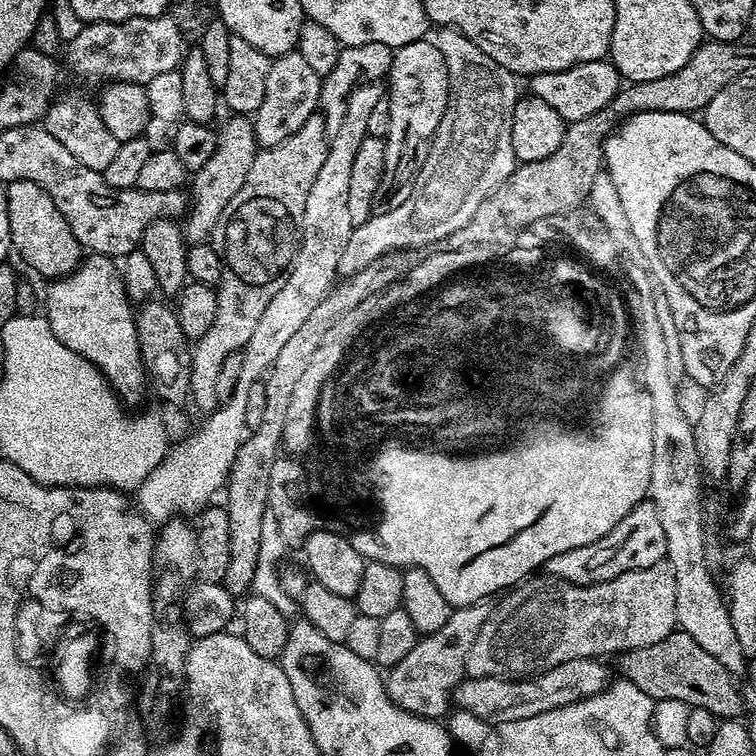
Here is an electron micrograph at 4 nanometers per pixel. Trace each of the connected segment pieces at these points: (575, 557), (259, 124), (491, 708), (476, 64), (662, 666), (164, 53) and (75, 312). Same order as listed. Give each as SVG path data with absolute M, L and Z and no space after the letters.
M645 502L634 506L634 510L630 510L630 514L626 514L610 534L602 534L598 542L578 546L578 550L566 550L566 554L554 554L554 558L548 560L546 572L559 580L569 580L571 584L590 586L610 582L610 578L618 578L618 574L626 574L630 570L646 570L661 563L666 554L666 535L657 511L651 502Z
M293 50L275 57L270 66L270 75L266 77L266 94L262 98L262 106L254 113L254 123L256 126L256 143L260 148L278 146L278 142L286 142L294 130L306 122L306 118L317 115L320 106L320 86L322 77L314 74L314 69L302 59L302 54L298 50Z
M574 658L570 662L562 662L545 672L539 672L537 676L527 678L505 678L503 676L491 676L490 678L474 678L468 676L461 680L454 693L454 704L461 712L469 712L483 720L489 720L491 724L502 722L518 722L522 718L534 718L534 714L546 714L546 710L558 710L562 706L570 706L574 702L582 702L594 694L604 691L610 683L608 668L600 658Z
M441 27L434 42L446 62L448 71L448 105L446 114L442 114L442 122L432 139L430 154L426 154L426 162L422 162L420 173L412 181L407 198L398 206L377 211L368 217L365 224L355 225L350 234L350 242L346 242L346 250L342 250L339 275L352 276L363 268L368 268L379 256L387 252L400 252L403 248L431 249L439 242L447 241L450 234L462 230L474 218L478 206L491 192L518 167L512 141L514 126L514 106L518 99L516 73L506 70L506 66L498 66L490 54L478 50L470 38L466 38L456 28Z
M677 630L662 638L662 642L654 642L654 646L621 652L619 660L619 675L638 686L638 690L642 690L642 694L649 696L653 702L677 700L689 708L710 710L710 714L718 718L739 717L744 708L737 677L728 672L718 658L710 658L710 654L706 654L706 650L702 650L702 646L698 646L698 642L685 632Z
M170 14L163 16L147 16L146 18L130 18L122 22L98 22L85 24L78 38L67 41L68 64L84 80L100 80L99 82L130 82L147 85L150 78L158 78L158 74L166 74L179 69L186 51L186 41L178 30L178 22Z
M85 255L79 267L73 269L68 276L53 279L47 286L49 288L46 315L50 322L50 330L54 330L54 338L58 338L62 346L70 346L74 354L91 362L108 379L125 405L138 403L144 396L144 380L146 384L144 359L140 356L138 346L134 304L126 294L124 273L118 267L117 261L110 256Z

